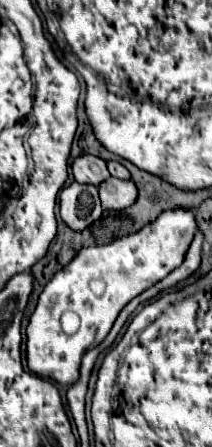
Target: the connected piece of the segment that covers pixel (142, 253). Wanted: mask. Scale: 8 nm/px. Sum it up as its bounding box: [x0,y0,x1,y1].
[27,208,195,386]

